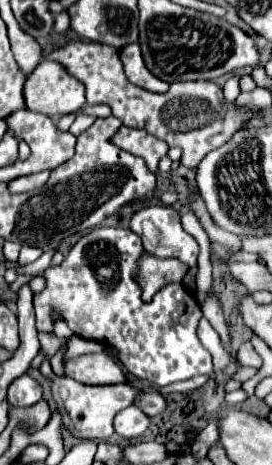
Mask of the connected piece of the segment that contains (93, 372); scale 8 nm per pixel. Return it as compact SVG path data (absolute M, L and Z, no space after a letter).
M105 351L87 353L67 361L65 375L85 385L115 385L127 381L121 365Z

